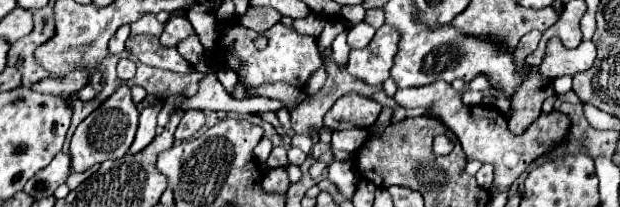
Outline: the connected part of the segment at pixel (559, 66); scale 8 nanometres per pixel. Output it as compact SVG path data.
M558 38L556 48L556 53L549 53L539 67L541 75L549 79L557 79L561 75L575 75L579 71L589 69L597 54L596 47L591 41L585 41L575 49L567 49Z

